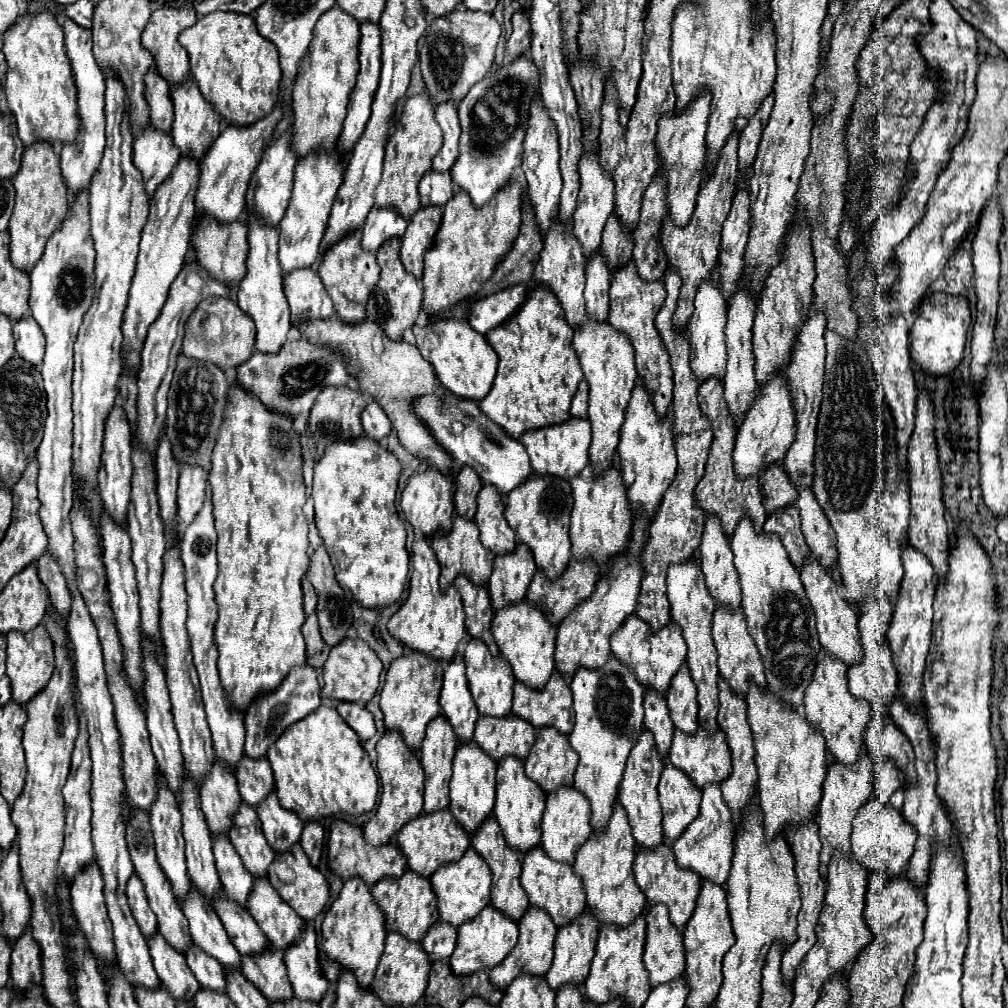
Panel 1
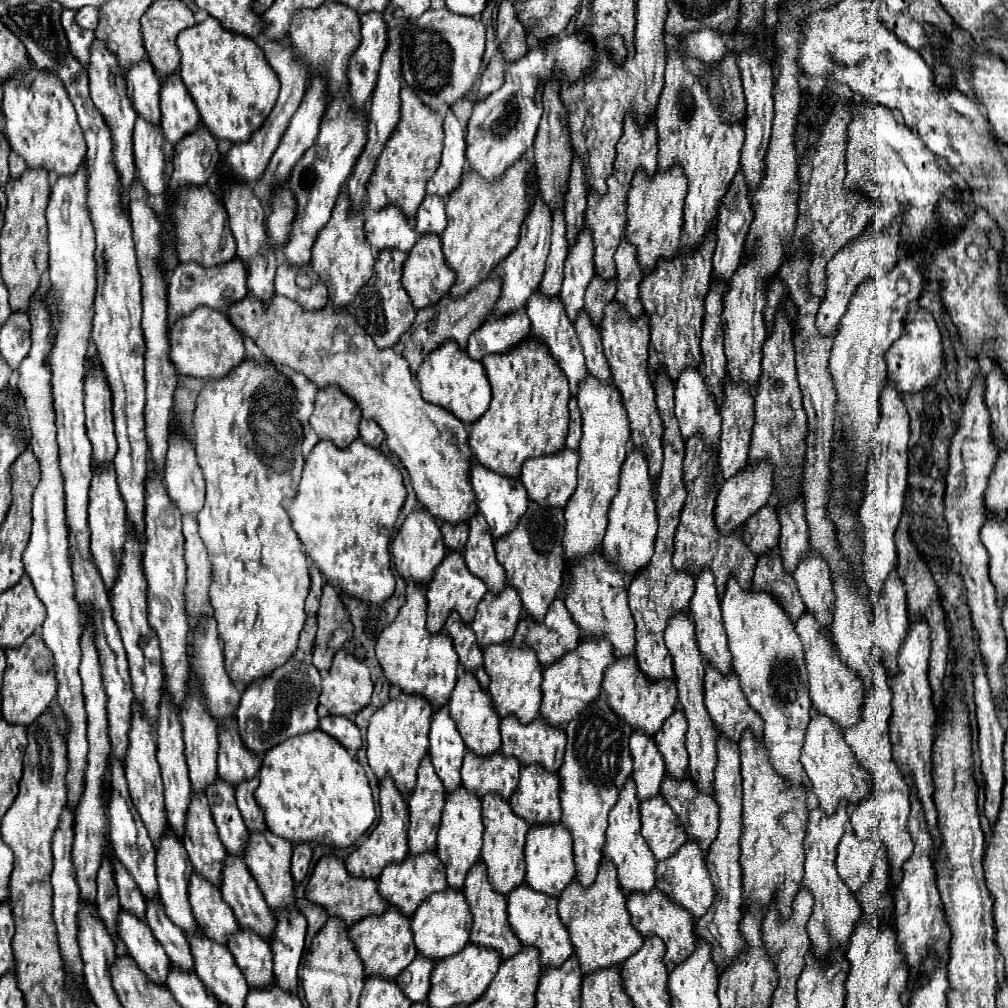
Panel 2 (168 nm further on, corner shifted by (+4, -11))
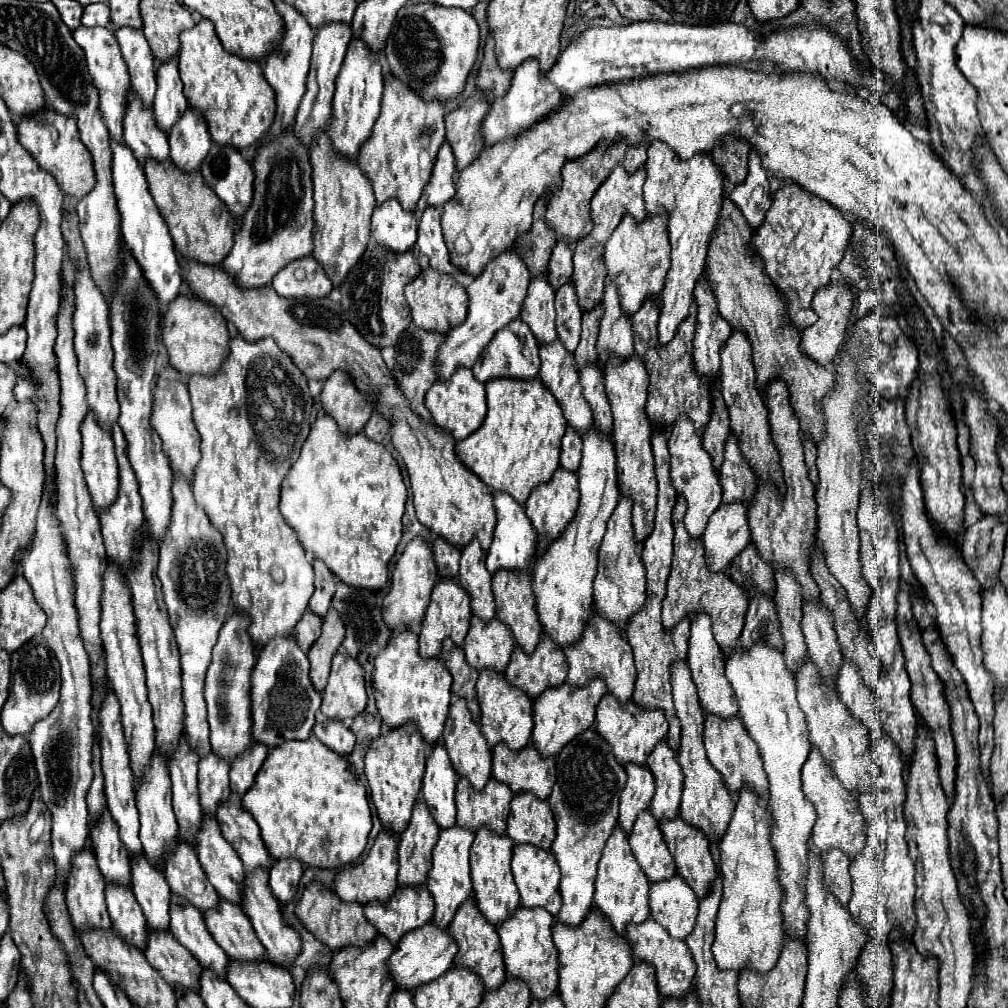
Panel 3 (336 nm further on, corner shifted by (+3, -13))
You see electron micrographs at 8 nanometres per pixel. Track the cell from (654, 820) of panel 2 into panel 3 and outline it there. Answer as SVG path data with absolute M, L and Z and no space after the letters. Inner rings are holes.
M649 809L639 813L629 843L641 869L649 877L649 883L675 875L673 857L669 853L669 847L665 845L665 839L661 837L659 821L653 817L653 813L649 813Z

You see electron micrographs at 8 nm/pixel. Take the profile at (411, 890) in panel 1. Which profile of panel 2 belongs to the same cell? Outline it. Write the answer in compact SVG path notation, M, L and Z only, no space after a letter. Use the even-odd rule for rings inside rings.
M390 907L380 915L380 919L364 919L364 923L356 923L356 927L348 929L348 939L354 943L358 957L364 965L366 977L382 977L386 981L394 981L416 957L416 949L412 947L412 931L410 919L404 919L396 907Z

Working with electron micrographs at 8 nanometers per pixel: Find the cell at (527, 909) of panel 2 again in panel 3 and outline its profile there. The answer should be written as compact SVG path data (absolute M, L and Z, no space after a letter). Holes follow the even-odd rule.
M521 909L497 929L503 945L503 959L507 973L525 981L531 989L531 997L545 999L557 991L557 949L551 939L553 915L545 913L545 909Z

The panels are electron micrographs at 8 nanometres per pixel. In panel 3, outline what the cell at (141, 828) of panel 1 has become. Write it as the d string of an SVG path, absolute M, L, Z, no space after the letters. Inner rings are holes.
M109 691L107 699L103 701L103 707L99 711L101 721L101 765L105 775L105 795L107 795L107 807L113 817L113 821L119 827L119 839L125 845L129 857L137 857L143 853L141 839L139 839L139 809L135 803L135 789L133 789L133 771L129 767L129 755L127 755L127 743L123 737L123 725L119 715L119 703Z

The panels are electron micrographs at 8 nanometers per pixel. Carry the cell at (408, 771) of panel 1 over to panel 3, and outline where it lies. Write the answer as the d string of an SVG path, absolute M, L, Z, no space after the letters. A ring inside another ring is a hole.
M383 829L377 839L375 845L371 847L369 855L365 861L357 863L357 865L349 865L345 867L333 883L333 891L343 899L343 901L359 901L359 903L369 903L373 899L377 901L387 901L393 891L397 889L397 845L399 839L393 837L393 833L389 833L389 829Z

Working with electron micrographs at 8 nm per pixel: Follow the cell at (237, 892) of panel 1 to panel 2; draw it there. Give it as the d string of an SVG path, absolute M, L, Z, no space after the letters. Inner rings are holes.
M192 793L184 823L184 847L194 871L200 871L200 875L220 885L220 871L226 851L216 835L216 825L212 823L212 813L204 795Z

